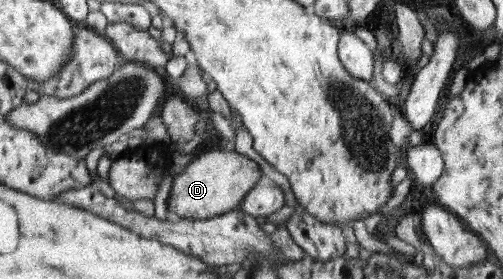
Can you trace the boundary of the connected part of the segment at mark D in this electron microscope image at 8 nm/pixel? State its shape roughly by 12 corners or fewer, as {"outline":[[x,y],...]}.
{"outline":[[236,151],[197,155],[173,174],[173,217],[202,220],[239,209],[265,181]]}

